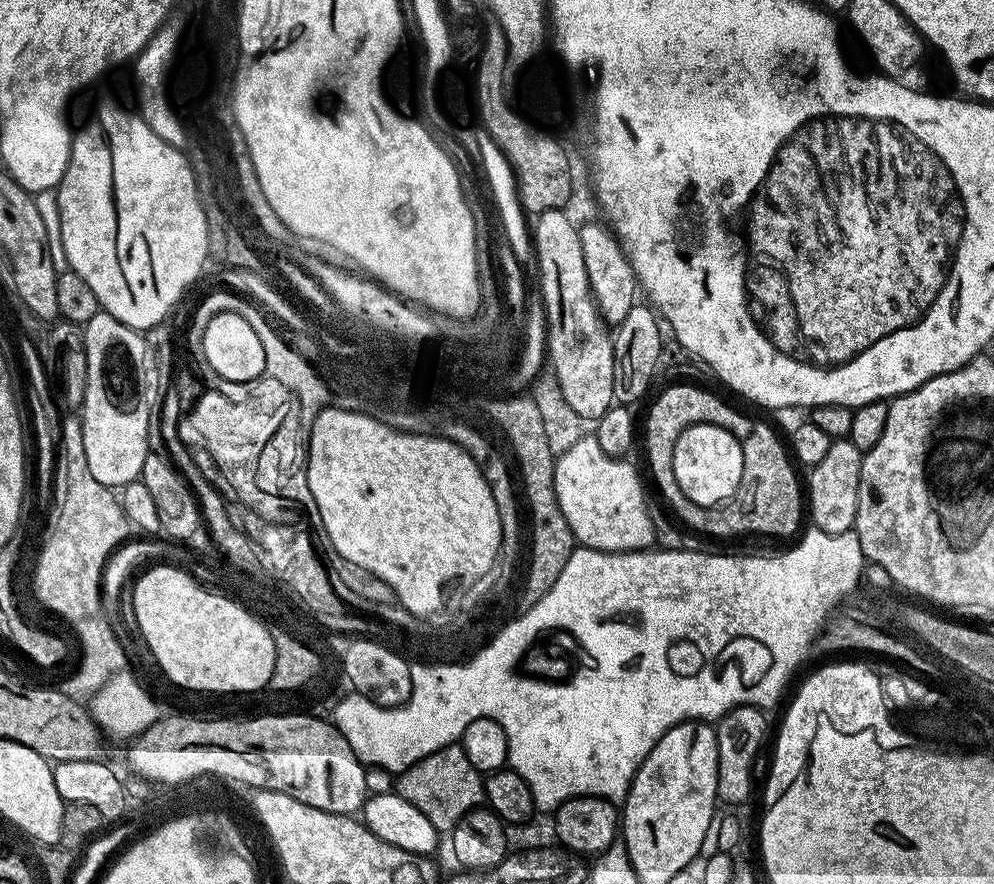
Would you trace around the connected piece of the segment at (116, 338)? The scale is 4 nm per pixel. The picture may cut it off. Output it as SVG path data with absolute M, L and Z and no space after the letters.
M101 310L98 314L94 314L94 318L90 318L90 322L83 325L84 332L84 348L82 355L86 358L86 366L88 371L84 377L84 395L82 403L84 403L84 416L80 420L80 429L82 430L82 446L86 446L86 462L90 462L90 474L94 474L94 478L98 478L98 482L102 482L106 487L119 490L125 484L129 484L132 480L140 479L140 471L142 470L142 462L146 462L150 445L148 445L148 427L153 427L154 413L158 408L158 401L162 396L162 385L158 382L158 374L156 367L152 361L152 355L148 349L148 341L137 329L126 326L122 322L118 322L118 318L111 316L109 312Z

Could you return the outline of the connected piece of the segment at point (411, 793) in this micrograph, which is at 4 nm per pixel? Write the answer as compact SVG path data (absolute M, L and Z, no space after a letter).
M459 743L448 744L442 750L422 758L417 764L399 773L398 791L406 802L418 806L430 822L434 822L436 831L441 834L451 833L452 828L472 808L481 807L484 800L484 781L481 773L466 758L463 747Z

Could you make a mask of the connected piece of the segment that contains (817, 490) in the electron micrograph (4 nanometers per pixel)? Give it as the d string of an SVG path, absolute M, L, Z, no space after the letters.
M845 438L842 440L832 441L826 458L822 458L822 462L815 464L810 469L809 480L806 480L806 504L812 507L811 523L817 528L821 528L826 534L833 536L834 534L842 534L843 532L853 531L856 523L856 511L858 510L858 478L862 470L862 462L864 457L858 450L858 446L854 446L851 440Z

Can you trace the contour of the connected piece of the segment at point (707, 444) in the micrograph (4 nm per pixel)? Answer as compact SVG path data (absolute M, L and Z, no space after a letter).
M690 424L672 451L674 478L695 504L717 507L731 500L742 478L742 440L735 431L713 424Z

